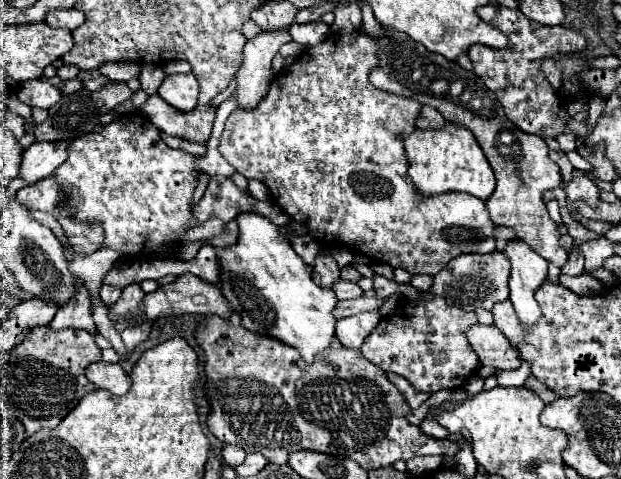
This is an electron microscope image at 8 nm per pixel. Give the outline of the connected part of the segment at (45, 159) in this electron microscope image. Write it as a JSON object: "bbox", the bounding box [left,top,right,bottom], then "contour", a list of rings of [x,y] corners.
{"bbox":[19,140,67,184],"contour":[[[67,140],[65,142],[33,142],[21,160],[19,176],[27,184],[35,184],[47,176],[53,174],[53,170],[65,162],[65,150],[67,150]]]}

